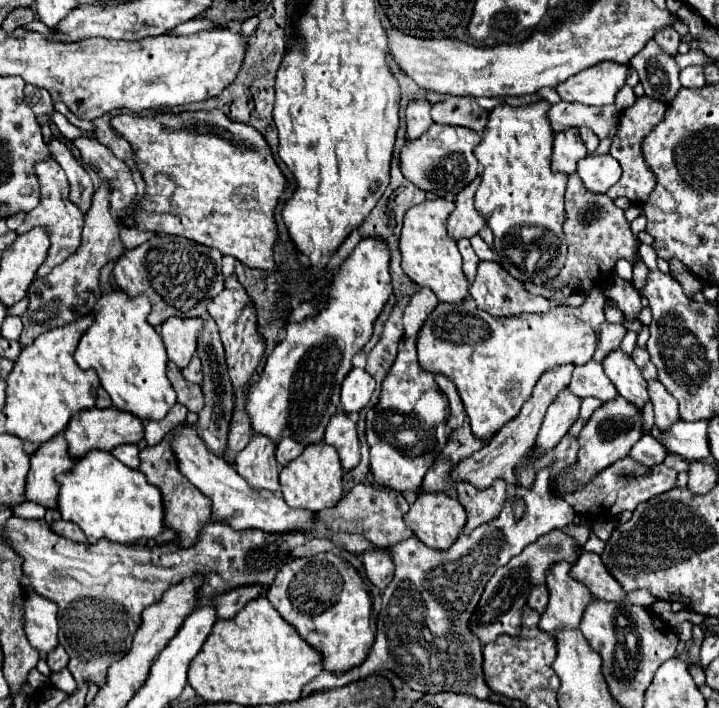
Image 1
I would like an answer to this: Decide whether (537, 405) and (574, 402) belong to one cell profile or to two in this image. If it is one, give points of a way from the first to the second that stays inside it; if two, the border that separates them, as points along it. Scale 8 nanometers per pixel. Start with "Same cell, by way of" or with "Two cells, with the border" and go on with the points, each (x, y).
Two cells, with the border (534, 450), (538, 432), (543, 424), (543, 419), (549, 405), (553, 403), (563, 389), (569, 386)

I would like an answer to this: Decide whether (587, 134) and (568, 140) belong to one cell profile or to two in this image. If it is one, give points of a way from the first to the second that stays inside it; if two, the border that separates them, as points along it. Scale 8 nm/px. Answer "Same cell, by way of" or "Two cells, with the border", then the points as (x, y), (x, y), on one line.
Two cells, with the border (579, 128), (579, 135), (581, 136), (582, 142), (585, 144), (586, 150), (588, 151), (589, 155)

